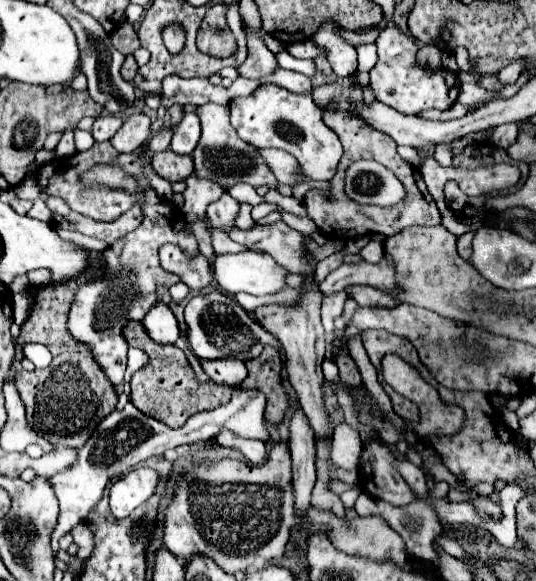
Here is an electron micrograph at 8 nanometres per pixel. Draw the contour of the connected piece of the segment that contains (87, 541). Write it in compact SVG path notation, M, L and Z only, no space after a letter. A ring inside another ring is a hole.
M81 524L81 526L73 528L71 534L73 534L75 542L79 544L77 556L79 556L79 558L87 558L87 556L93 552L93 532L91 532L91 528L89 528L87 524Z

